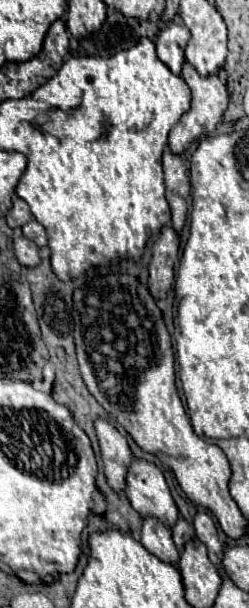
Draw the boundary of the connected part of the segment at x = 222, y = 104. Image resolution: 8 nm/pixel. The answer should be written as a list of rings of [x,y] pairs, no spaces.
[[[185,62],[183,64],[183,78],[191,88],[191,108],[189,108],[189,112],[185,112],[181,116],[181,120],[169,132],[169,148],[175,154],[181,154],[193,140],[197,140],[205,134],[213,134],[215,128],[217,128],[217,122],[221,120],[221,116],[223,116],[223,112],[227,110],[227,104],[229,104],[227,86],[219,80],[217,74],[201,76],[189,62]]]

